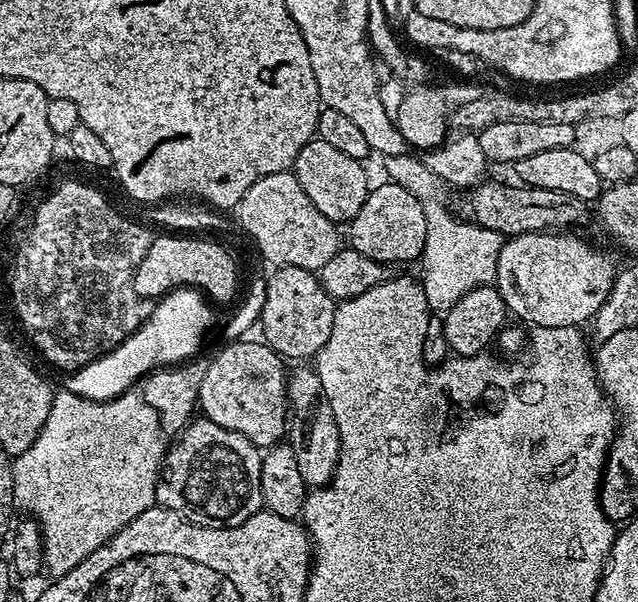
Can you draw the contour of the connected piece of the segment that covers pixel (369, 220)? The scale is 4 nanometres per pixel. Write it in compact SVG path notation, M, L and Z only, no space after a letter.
M383 180L379 187L368 193L361 212L353 216L345 230L350 249L369 256L371 260L388 264L419 260L425 248L425 214L417 197L399 187L395 182Z

